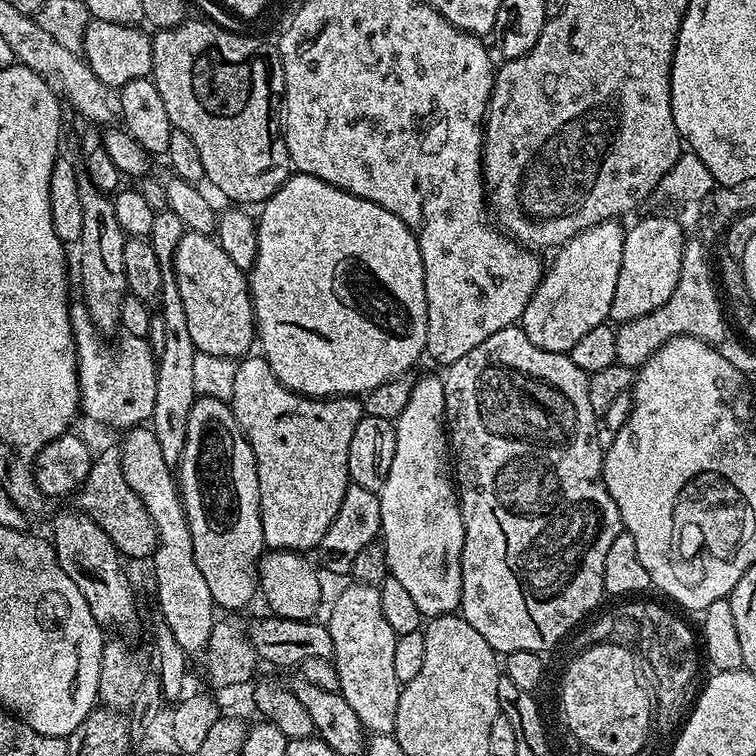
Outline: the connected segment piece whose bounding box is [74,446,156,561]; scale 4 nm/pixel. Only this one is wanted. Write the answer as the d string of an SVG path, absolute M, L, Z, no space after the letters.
M119 447L104 448L93 459L92 469L80 491L75 493L75 507L98 522L102 530L114 542L121 557L132 560L147 561L156 550L156 531L150 514L146 514L146 506L142 506L142 498L134 494L130 482L126 482L126 474L122 472Z

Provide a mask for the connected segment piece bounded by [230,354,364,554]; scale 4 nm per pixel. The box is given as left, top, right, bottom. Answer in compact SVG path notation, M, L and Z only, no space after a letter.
M260 354L249 355L237 363L230 403L256 459L265 545L272 550L305 554L311 553L311 548L312 551L319 549L322 534L330 530L330 522L334 522L334 514L338 514L338 506L342 506L342 498L346 498L350 483L350 438L354 438L354 426L358 426L364 415L363 403L355 396L313 398L283 388L277 382L274 370L270 370L268 361Z

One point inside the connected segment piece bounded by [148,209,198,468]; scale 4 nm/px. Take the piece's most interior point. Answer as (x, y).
(176, 393)

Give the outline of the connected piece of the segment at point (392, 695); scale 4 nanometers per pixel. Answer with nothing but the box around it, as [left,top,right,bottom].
[326,582,402,734]

